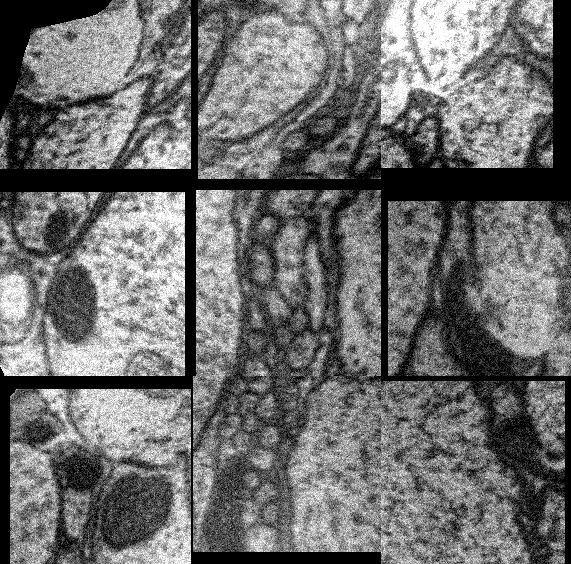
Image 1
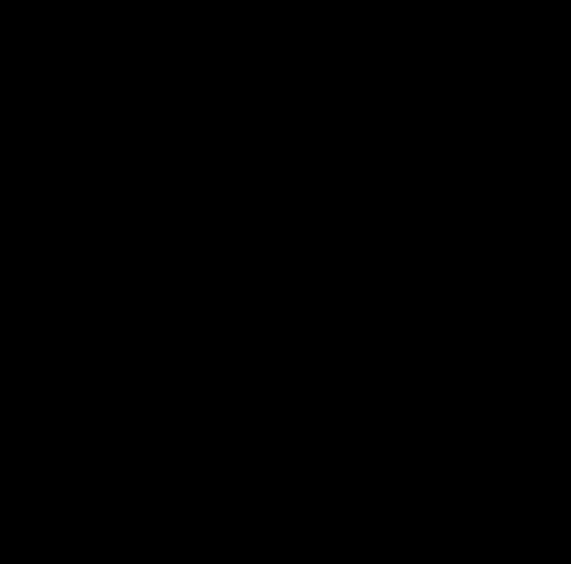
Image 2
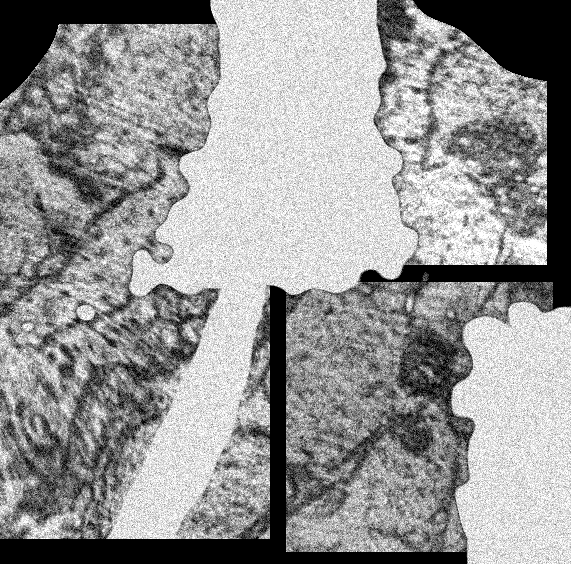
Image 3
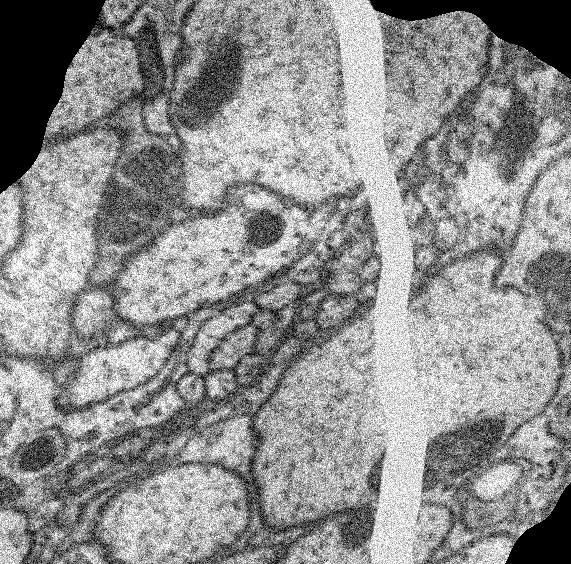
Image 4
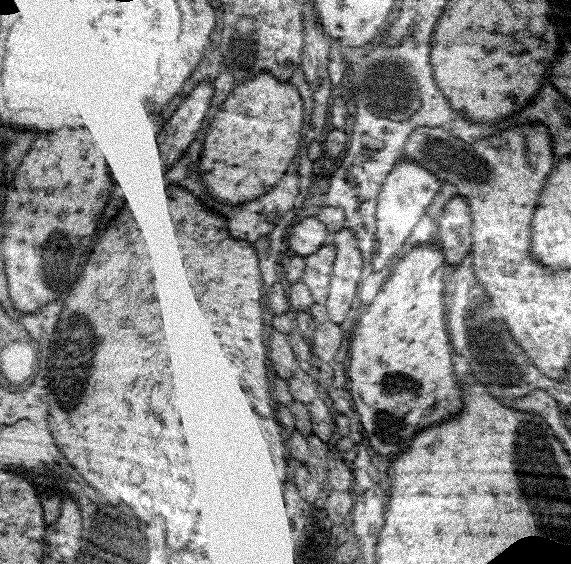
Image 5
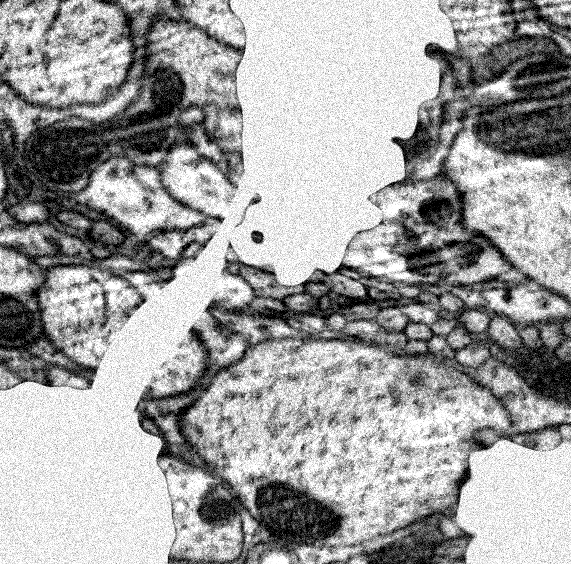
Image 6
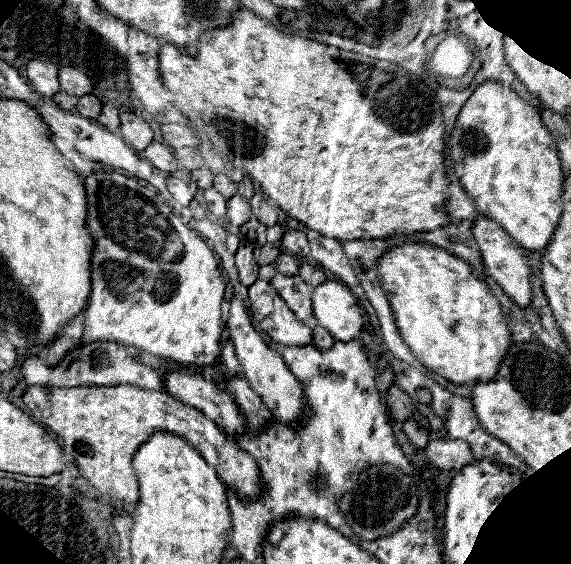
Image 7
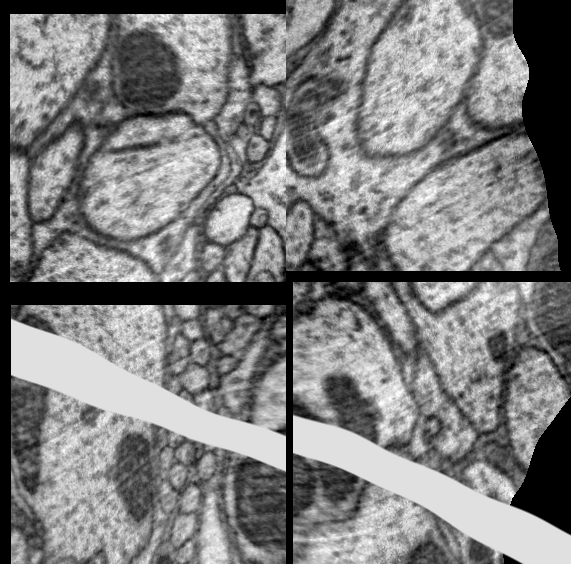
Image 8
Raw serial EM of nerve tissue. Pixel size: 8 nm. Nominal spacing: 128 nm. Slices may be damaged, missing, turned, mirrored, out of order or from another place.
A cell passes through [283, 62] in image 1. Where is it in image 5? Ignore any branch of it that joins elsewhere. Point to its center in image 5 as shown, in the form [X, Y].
[253, 137]

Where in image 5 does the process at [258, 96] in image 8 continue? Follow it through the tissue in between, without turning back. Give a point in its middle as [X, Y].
[337, 69]

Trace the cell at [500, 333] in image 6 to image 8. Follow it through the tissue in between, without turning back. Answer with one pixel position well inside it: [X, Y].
[182, 528]

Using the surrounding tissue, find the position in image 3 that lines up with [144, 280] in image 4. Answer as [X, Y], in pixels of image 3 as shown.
[93, 260]

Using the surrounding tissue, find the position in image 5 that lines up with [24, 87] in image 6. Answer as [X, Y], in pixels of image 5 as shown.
[448, 38]

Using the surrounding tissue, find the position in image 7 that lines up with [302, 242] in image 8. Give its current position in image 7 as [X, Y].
[239, 362]

